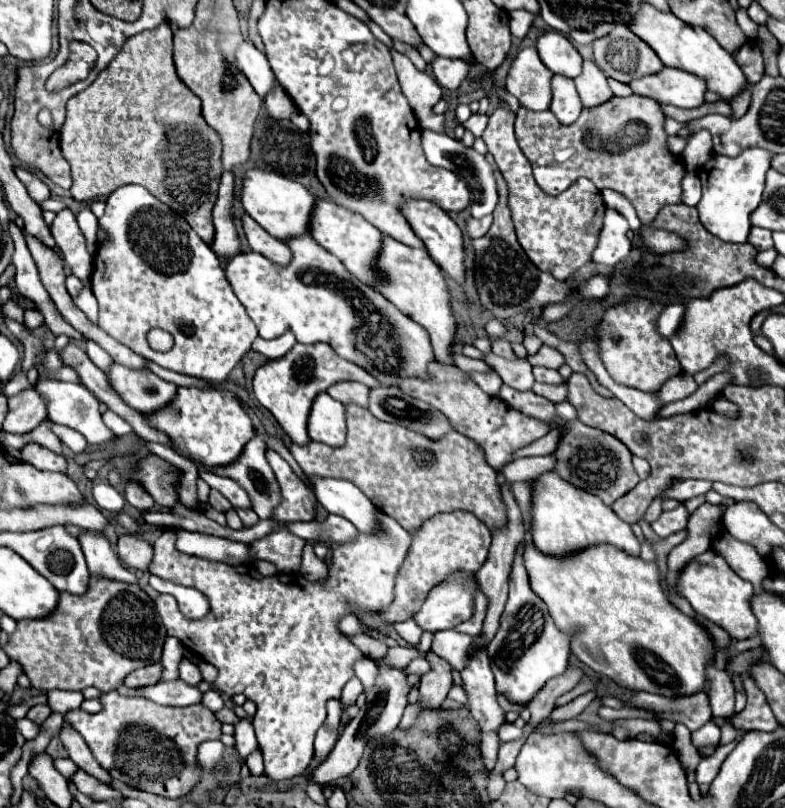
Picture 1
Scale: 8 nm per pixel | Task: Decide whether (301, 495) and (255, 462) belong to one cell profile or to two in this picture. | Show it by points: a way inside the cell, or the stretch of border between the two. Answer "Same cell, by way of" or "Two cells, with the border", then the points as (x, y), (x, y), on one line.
Two cells, with the border (268, 449), (265, 451), (265, 457), (271, 469), (275, 472), (276, 482), (279, 482), (281, 492), (279, 506), (272, 510), (274, 517)

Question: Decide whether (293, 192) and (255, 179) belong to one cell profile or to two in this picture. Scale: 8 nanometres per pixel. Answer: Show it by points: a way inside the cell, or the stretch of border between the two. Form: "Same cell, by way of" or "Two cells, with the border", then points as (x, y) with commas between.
Same cell, by way of (274, 188)

